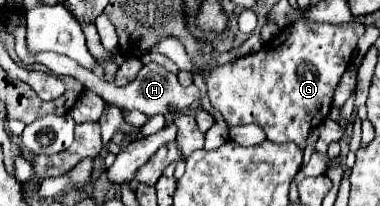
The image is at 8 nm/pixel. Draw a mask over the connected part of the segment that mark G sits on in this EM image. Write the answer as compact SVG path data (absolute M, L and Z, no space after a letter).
M300 19L298 23L292 23L290 29L284 27L278 33L278 37L268 41L258 53L252 53L232 63L226 63L222 67L216 67L210 73L204 73L198 69L198 73L208 85L208 97L214 111L220 113L228 125L256 123L264 129L270 141L296 143L296 147L304 151L310 127L318 127L330 113L334 89L340 77L344 75L344 71L348 69L348 63L352 59L352 53L362 33L364 33L362 23L330 25L330 23L310 23Z

